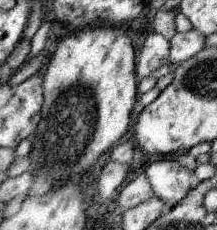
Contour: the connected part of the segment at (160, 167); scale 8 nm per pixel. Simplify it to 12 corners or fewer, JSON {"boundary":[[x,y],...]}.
{"boundary":[[176,160],[152,162],[146,177],[167,208],[195,186]]}

